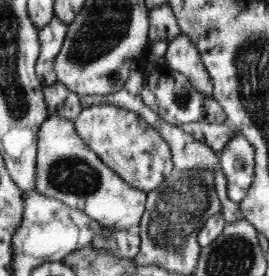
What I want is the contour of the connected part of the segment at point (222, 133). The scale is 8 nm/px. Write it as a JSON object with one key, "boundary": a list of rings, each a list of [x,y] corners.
{"boundary":[[[203,120],[185,123],[181,127],[185,133],[191,134],[196,141],[207,145],[216,153],[220,153],[232,139],[233,134],[239,132],[239,129],[232,126],[227,120],[224,123],[209,123],[209,121]]]}

